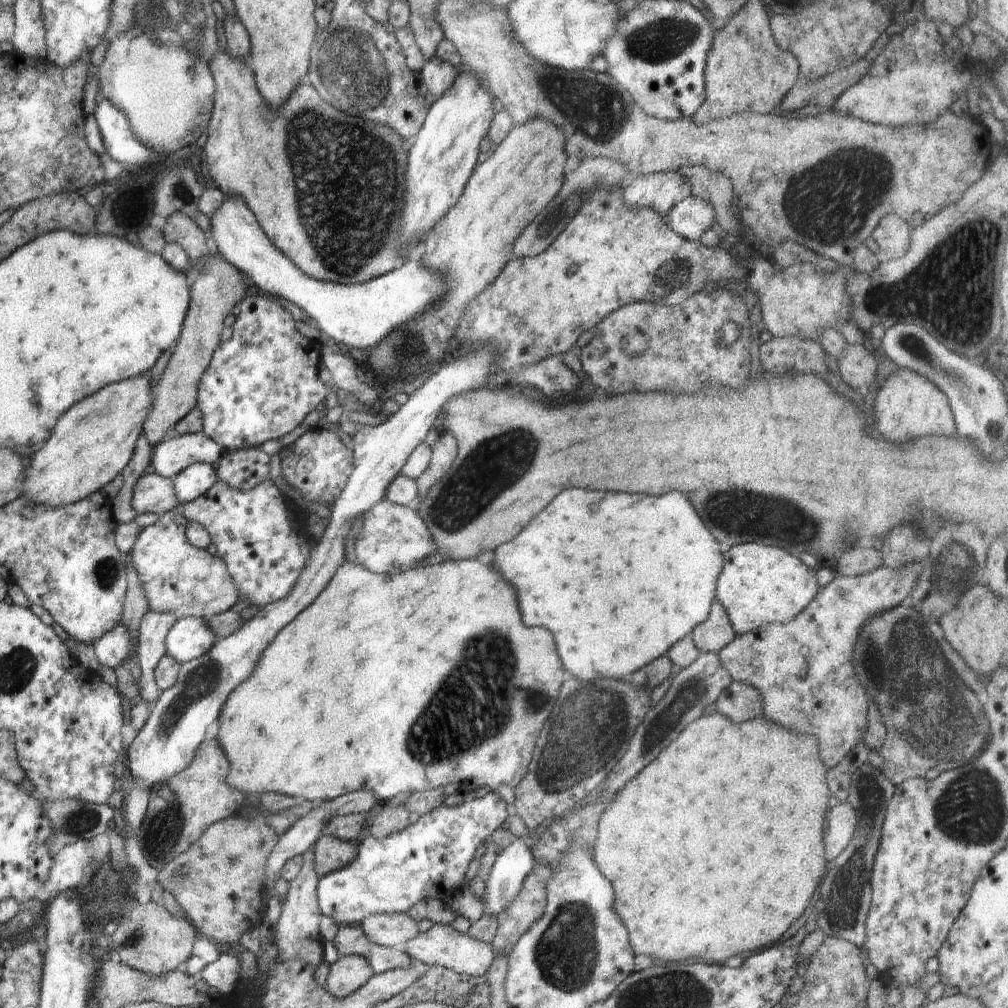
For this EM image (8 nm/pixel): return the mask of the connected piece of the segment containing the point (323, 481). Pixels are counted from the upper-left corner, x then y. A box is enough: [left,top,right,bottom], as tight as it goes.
[279,428,353,504]

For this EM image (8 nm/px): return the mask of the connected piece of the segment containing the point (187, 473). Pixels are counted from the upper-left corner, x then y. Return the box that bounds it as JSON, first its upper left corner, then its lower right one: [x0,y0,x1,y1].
[172,462,217,506]

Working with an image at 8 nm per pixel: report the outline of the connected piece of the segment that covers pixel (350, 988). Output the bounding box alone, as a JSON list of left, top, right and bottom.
[325,956,374,998]

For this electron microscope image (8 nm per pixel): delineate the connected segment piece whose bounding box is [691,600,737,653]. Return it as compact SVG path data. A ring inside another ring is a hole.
M716 600L705 622L692 630L691 638L696 649L701 653L718 653L737 636L732 629L725 609Z

